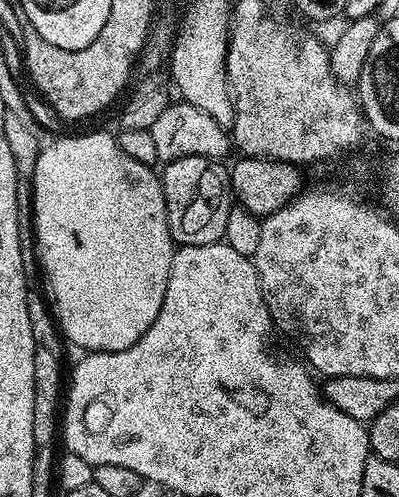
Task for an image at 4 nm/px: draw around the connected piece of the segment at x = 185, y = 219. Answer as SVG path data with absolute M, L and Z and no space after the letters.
M184 157L168 162L159 180L167 203L167 219L174 242L182 245L215 245L227 231L227 215L234 208L231 173L212 157Z

